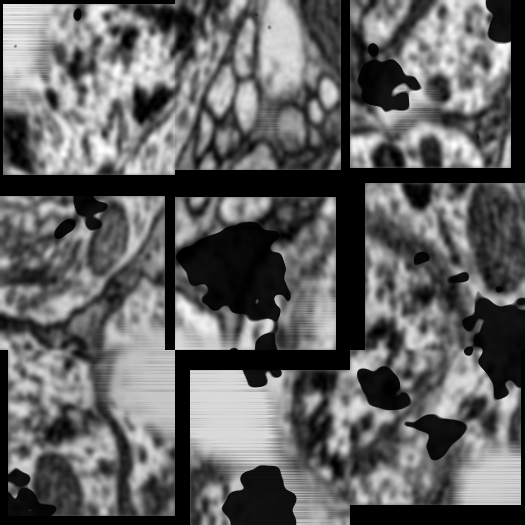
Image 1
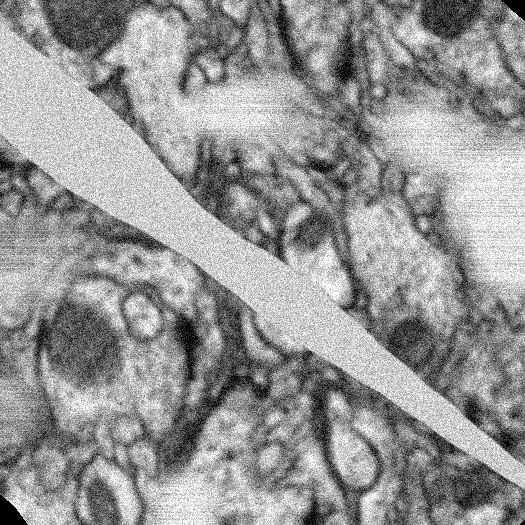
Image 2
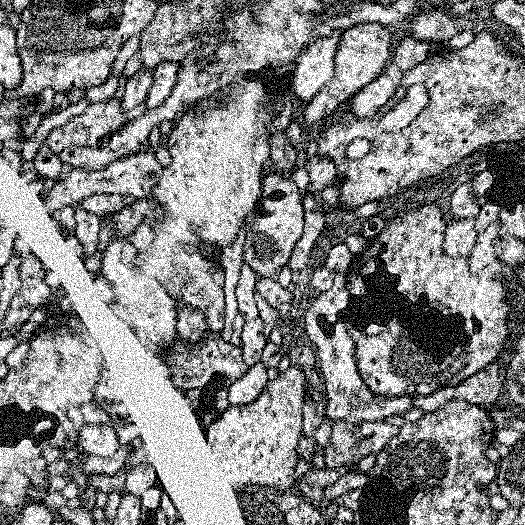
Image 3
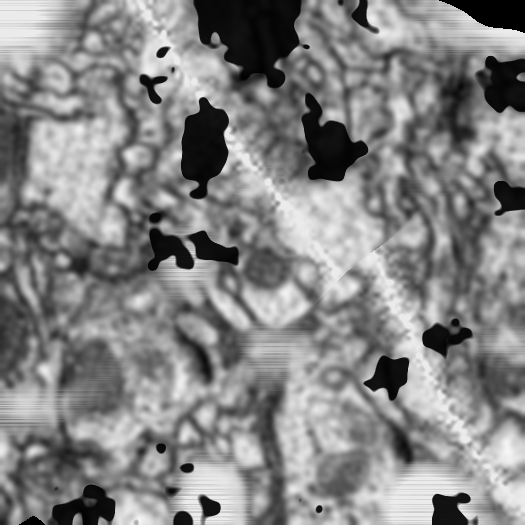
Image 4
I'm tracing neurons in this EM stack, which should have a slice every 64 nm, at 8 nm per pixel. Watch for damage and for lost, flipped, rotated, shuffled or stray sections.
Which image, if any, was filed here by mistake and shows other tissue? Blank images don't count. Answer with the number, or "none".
1

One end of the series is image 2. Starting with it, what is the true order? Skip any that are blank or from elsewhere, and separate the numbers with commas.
2, 3, 4

